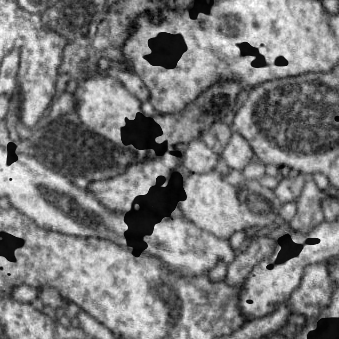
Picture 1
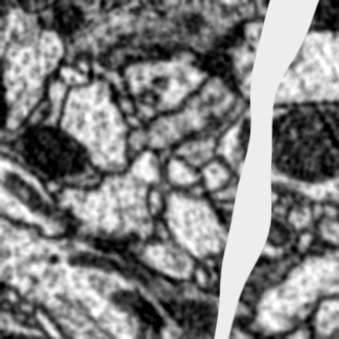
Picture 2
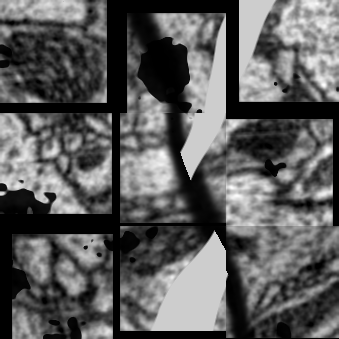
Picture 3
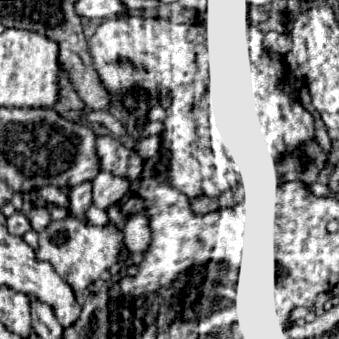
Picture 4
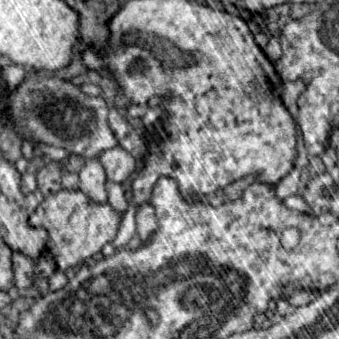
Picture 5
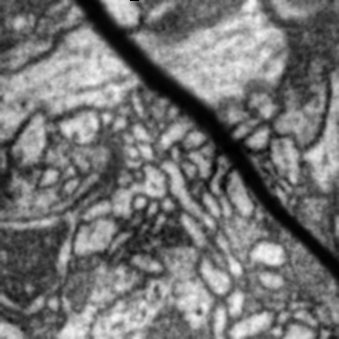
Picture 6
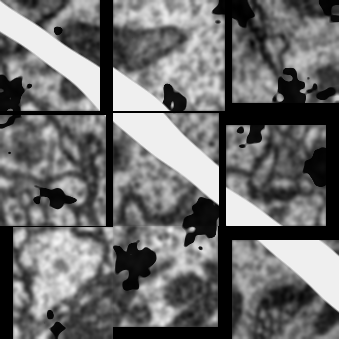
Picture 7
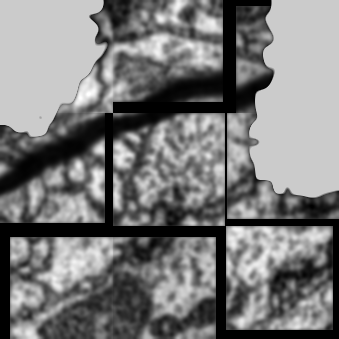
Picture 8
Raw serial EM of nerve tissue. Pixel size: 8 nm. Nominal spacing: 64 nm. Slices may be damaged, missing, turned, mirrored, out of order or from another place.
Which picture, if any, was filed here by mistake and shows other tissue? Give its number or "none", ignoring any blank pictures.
6

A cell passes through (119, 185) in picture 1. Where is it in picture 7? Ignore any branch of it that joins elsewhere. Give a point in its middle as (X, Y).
(185, 269)

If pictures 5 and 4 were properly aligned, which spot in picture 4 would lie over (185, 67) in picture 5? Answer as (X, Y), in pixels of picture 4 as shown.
(165, 83)

